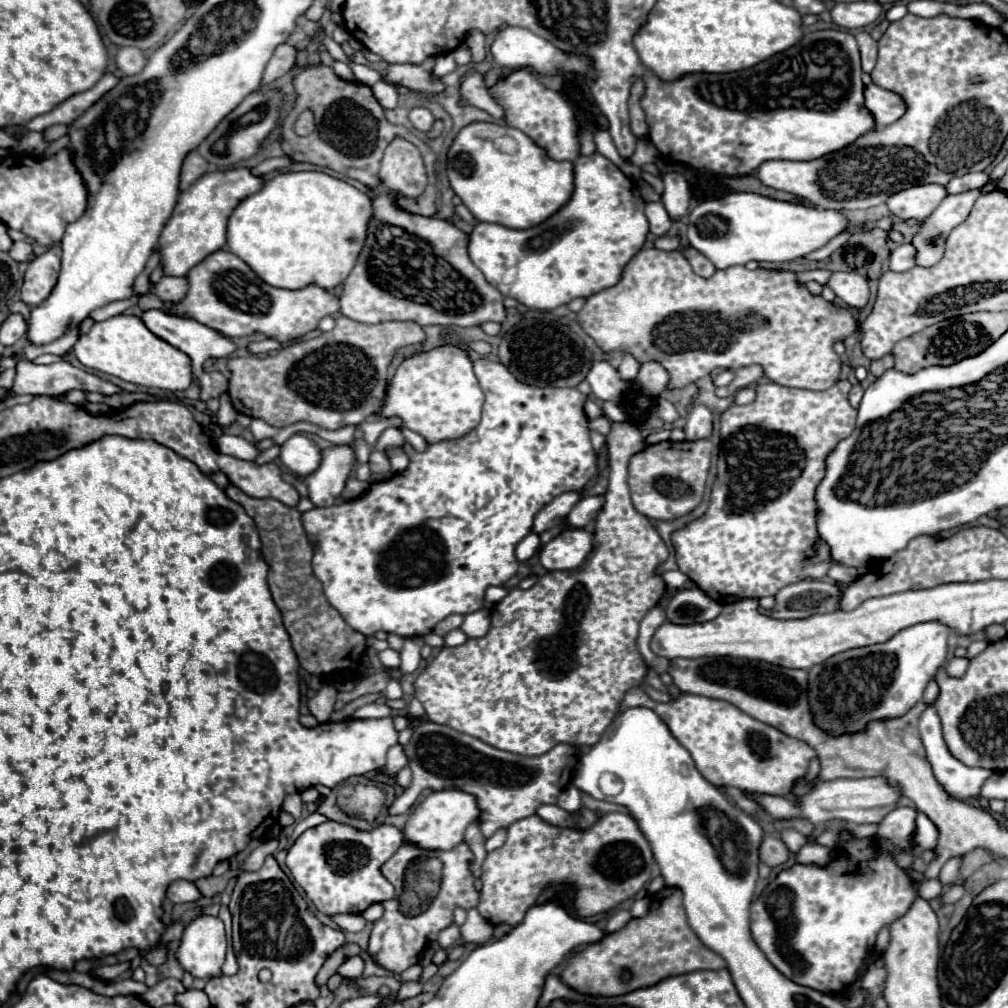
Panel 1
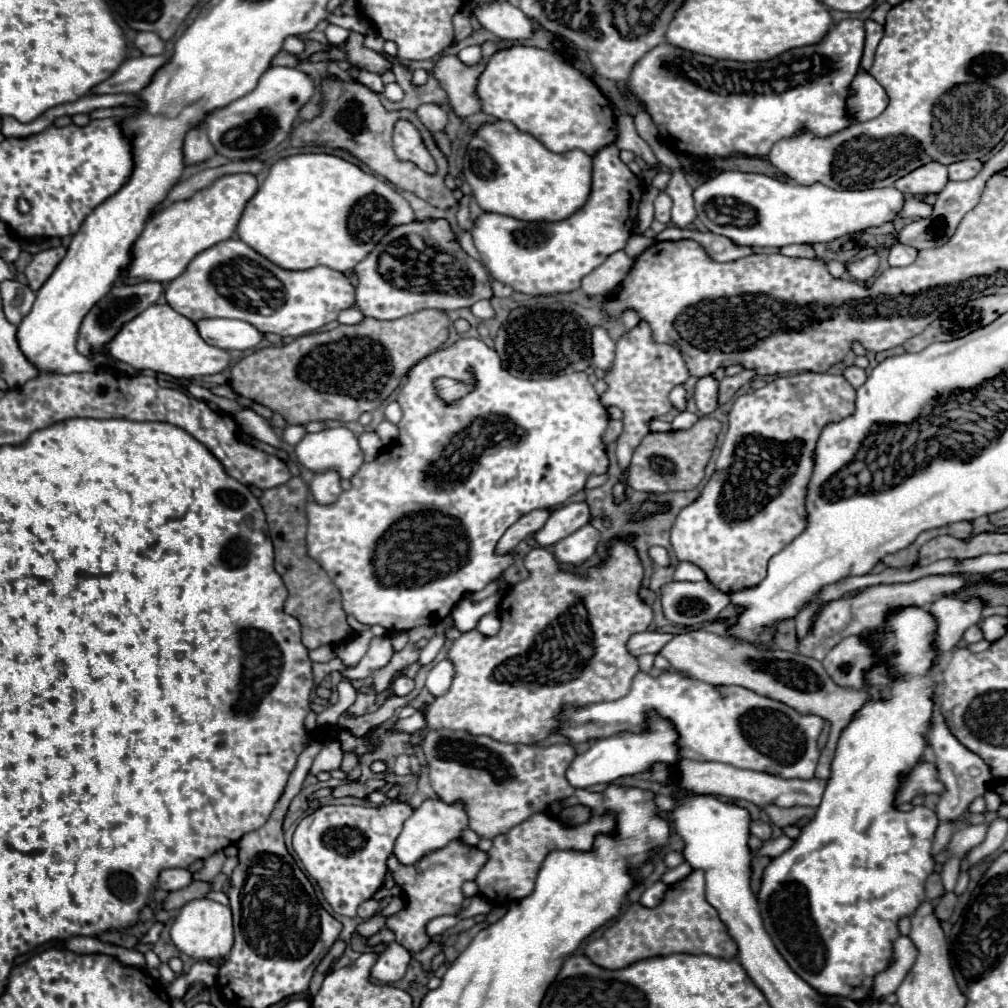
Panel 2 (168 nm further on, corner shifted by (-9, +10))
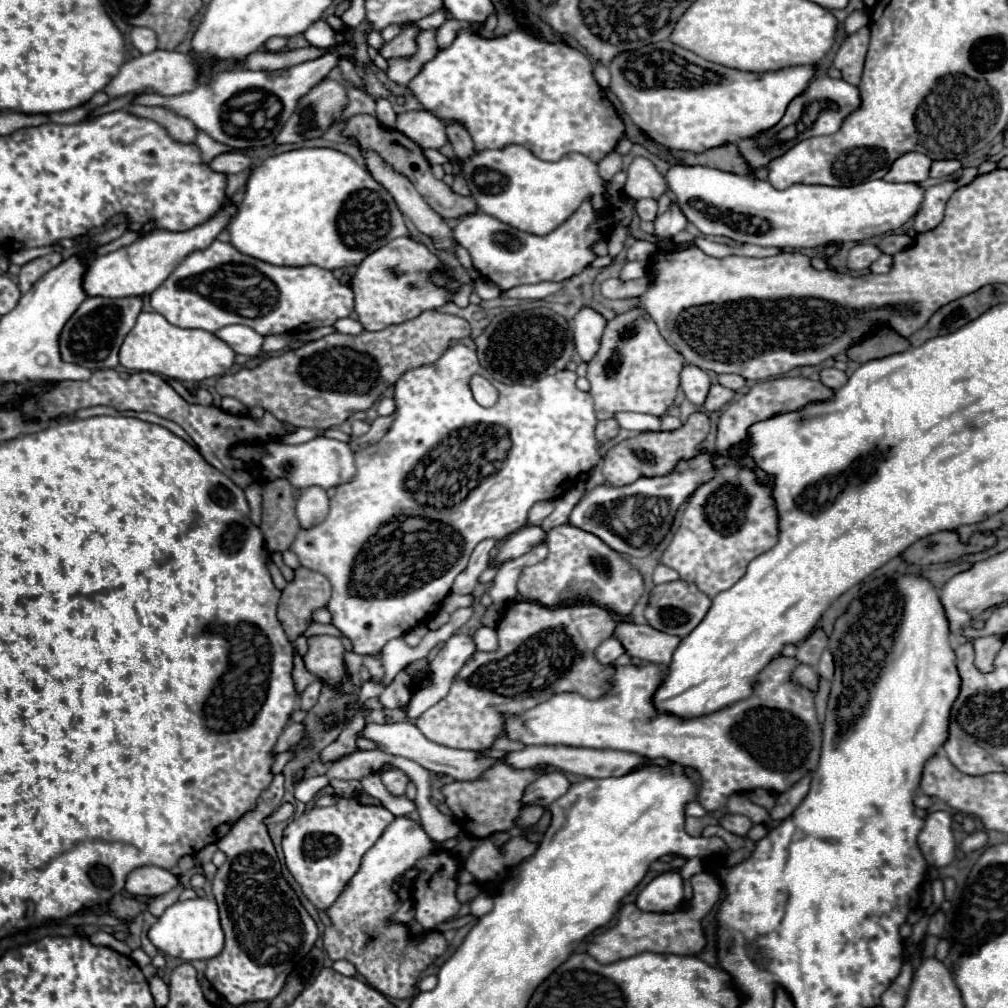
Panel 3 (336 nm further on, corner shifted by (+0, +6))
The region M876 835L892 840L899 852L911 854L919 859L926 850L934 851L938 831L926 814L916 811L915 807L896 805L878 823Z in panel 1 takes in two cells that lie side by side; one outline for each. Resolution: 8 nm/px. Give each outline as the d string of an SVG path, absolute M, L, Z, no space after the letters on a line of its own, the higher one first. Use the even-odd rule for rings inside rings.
M896 805L896 808L878 823L877 837L892 840L899 852L905 851L911 846L917 813L915 807Z
M918 811L914 832L911 835L911 846L903 852L911 854L914 858L919 859L926 850L934 851L937 839L938 831L936 826L933 825L933 822L930 822L926 814L922 814Z

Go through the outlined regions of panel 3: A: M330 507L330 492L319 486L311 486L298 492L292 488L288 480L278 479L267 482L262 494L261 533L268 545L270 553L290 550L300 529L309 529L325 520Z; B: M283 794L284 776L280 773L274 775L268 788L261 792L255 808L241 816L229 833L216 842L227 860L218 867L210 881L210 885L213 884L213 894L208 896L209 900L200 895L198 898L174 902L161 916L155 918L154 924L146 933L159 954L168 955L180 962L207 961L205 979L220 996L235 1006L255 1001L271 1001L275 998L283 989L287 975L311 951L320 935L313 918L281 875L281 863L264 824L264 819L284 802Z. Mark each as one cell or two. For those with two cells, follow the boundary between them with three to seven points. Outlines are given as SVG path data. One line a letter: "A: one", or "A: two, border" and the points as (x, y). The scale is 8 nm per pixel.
A: two, border (296, 496), (294, 511), (300, 528)
B: two, border (210, 897), (216, 903), (219, 923), (224, 933), (224, 945), (218, 954), (207, 961)

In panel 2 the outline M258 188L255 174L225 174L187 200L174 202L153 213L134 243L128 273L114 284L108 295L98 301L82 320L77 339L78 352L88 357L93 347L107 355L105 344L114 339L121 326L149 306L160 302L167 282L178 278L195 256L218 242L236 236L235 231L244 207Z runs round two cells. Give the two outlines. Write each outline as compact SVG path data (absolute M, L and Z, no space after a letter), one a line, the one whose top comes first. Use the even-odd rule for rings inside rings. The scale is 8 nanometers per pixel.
M225 174L187 200L174 202L153 213L134 243L128 273L121 281L129 285L144 281L167 285L167 282L178 278L200 252L236 236L235 231L244 207L258 188L255 174Z
M119 281L114 284L108 295L98 301L98 304L93 306L84 317L84 320L82 320L77 339L78 352L88 357L93 347L95 350L99 350L107 355L105 344L110 343L110 340L114 339L114 336L117 335L118 330L125 322L133 320L135 316L141 314L149 306L160 302L163 292L165 292L165 284L155 281L144 281L131 285Z

